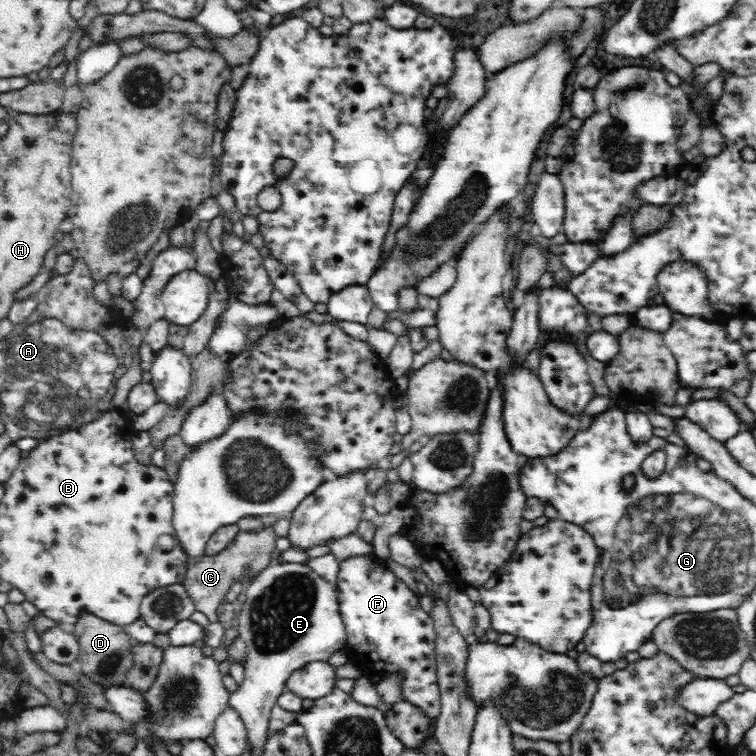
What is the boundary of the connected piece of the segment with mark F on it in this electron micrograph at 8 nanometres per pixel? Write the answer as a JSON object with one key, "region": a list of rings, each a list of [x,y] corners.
{"region":[[[376,556],[347,558],[340,565],[337,590],[340,613],[347,632],[346,651],[349,661],[361,667],[363,678],[378,676],[379,680],[386,678],[392,672],[401,672],[403,676],[400,700],[414,703],[423,714],[436,720],[441,710],[440,691],[435,664],[435,641],[437,634],[435,623],[428,612],[420,606],[420,595],[417,595],[396,574],[389,573],[381,560]]]}

